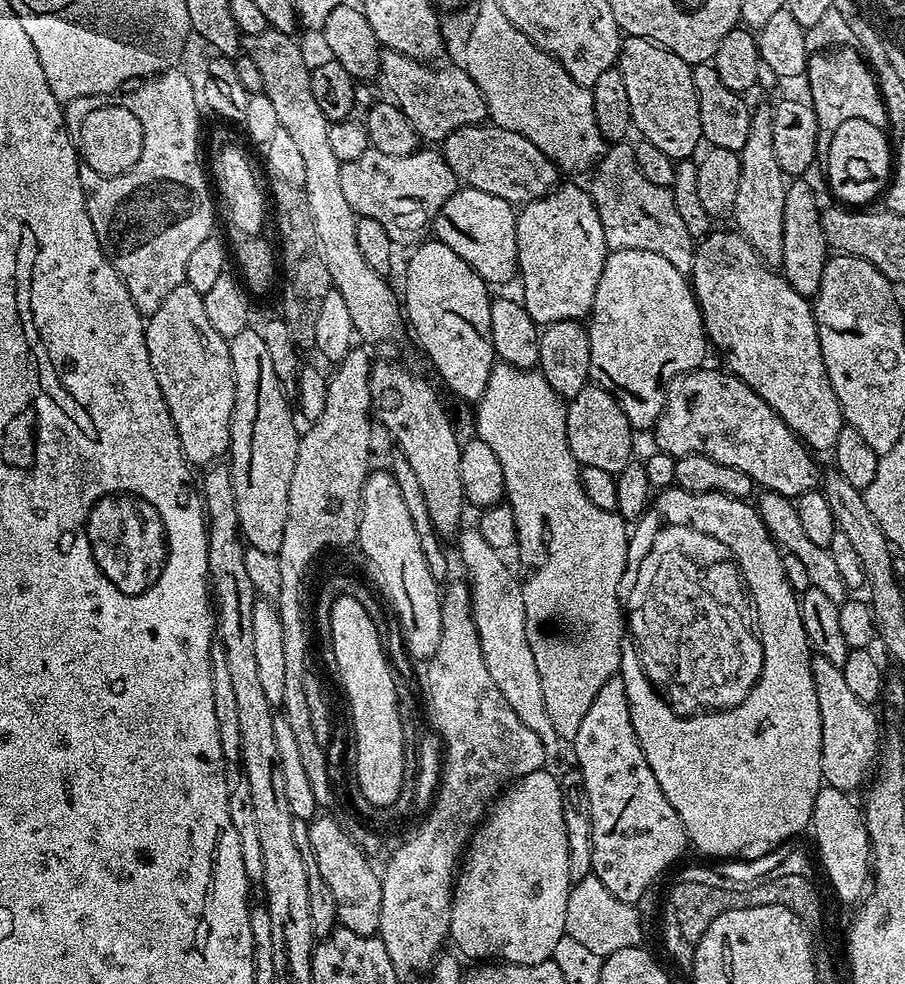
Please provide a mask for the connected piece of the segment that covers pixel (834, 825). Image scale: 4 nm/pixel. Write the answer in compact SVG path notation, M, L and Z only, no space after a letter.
M821 787L818 795L814 798L814 810L812 811L812 823L810 833L816 839L816 852L820 855L820 864L824 867L824 872L828 875L828 880L832 883L832 888L836 891L836 896L846 903L855 905L857 901L865 895L870 884L872 874L872 847L870 838L866 834L866 822L861 805L852 801L853 797L847 792L837 788Z

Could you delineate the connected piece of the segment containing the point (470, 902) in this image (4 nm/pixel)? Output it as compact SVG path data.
M548 770L531 772L522 779L515 781L511 786L501 791L498 799L491 805L490 811L480 821L473 831L471 840L462 857L462 863L458 868L458 875L454 881L452 890L452 909L450 910L450 930L448 931L451 943L456 943L455 951L461 957L469 956L472 962L503 962L506 964L537 964L552 959L554 946L565 934L566 926L566 902L568 901L568 889L570 887L570 858L566 846L566 822L562 822L562 790L560 781Z

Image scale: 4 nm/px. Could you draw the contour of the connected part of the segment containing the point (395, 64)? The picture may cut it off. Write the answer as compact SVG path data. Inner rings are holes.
M387 50L380 53L379 79L391 103L397 104L410 118L417 137L421 141L436 140L443 142L454 130L471 124L482 124L488 120L488 107L479 86L470 78L463 67L444 64L441 68L432 68L431 63L415 60L406 54Z

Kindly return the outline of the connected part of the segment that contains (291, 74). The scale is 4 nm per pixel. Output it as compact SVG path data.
M287 32L250 34L242 40L243 55L254 58L262 74L262 95L270 98L274 110L278 113L280 127L290 134L290 139L298 145L298 154L302 158L302 170L306 174L303 189L306 202L310 205L310 215L314 218L314 234L320 243L322 262L330 270L332 286L342 294L346 301L346 310L350 310L350 322L356 327L355 335L370 343L379 340L392 340L400 332L402 324L402 300L387 283L362 258L358 246L358 219L356 211L346 202L342 191L341 162L334 158L334 149L330 146L330 121L318 107L314 93L310 91L310 63L304 57L302 49L296 45L295 35Z

